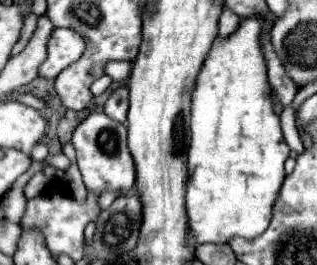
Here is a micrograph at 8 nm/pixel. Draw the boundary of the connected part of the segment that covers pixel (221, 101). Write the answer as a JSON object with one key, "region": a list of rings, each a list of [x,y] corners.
{"region":[[[252,16],[240,22],[240,28],[230,36],[218,36],[202,64],[192,92],[192,144],[188,148],[188,184],[186,208],[190,220],[190,244],[228,242],[232,236],[252,240],[260,236],[272,216],[272,204],[284,182],[284,160],[290,154],[280,130],[280,116],[274,112],[272,88],[268,82],[268,68],[262,52],[262,20]]]}

